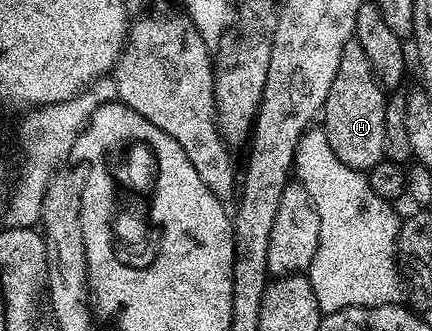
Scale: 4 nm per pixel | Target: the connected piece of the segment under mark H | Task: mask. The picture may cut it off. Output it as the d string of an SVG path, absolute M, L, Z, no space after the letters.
M357 40L346 42L346 48L342 50L342 62L338 62L338 74L334 74L334 82L330 82L330 94L326 94L322 113L322 127L330 142L330 150L334 150L334 154L342 158L346 166L367 170L385 159L385 103L386 92L376 81L370 58L366 58Z

